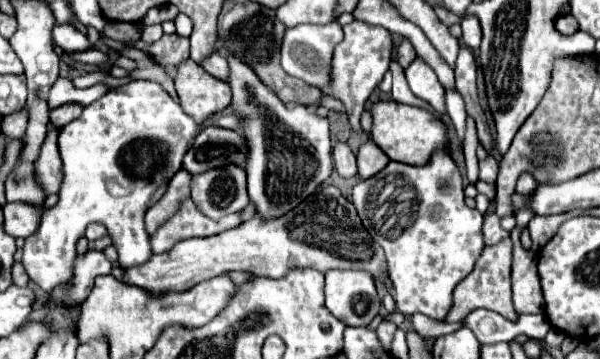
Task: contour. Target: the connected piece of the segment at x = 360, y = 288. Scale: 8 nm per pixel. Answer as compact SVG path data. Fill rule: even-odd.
M359 270L325 272L325 306L345 326L367 326L381 308L375 282Z

